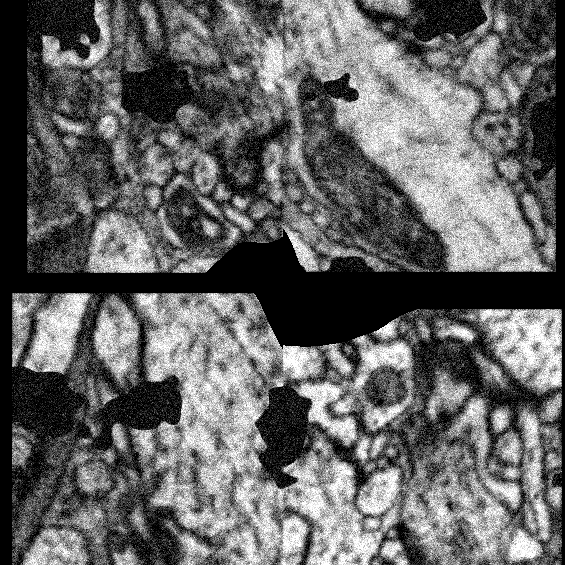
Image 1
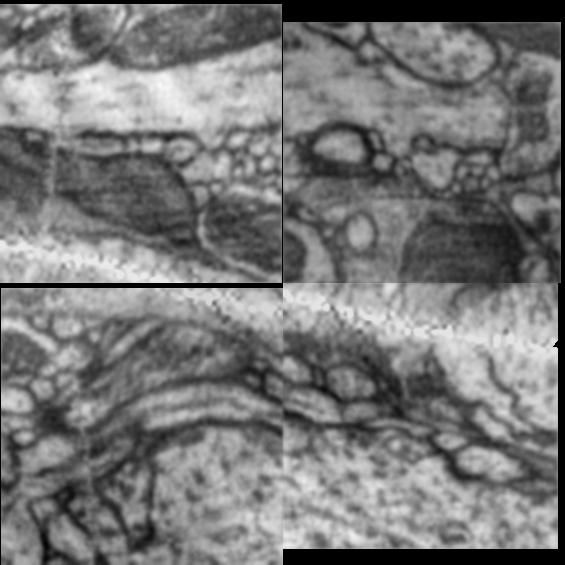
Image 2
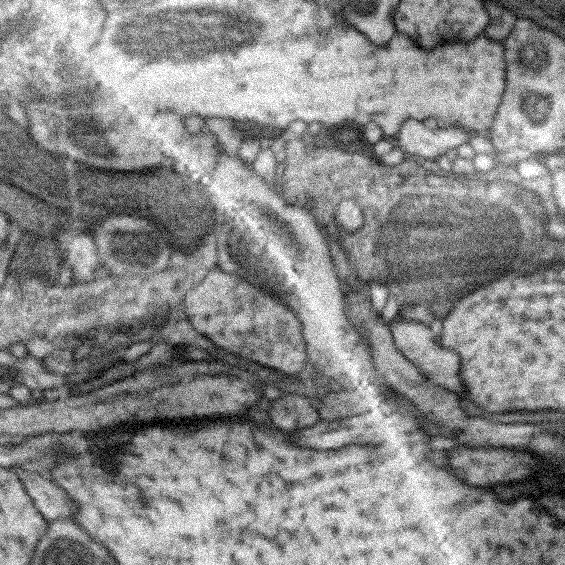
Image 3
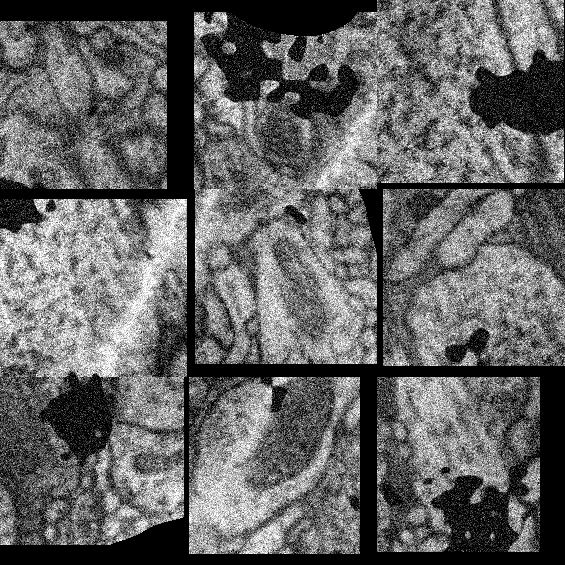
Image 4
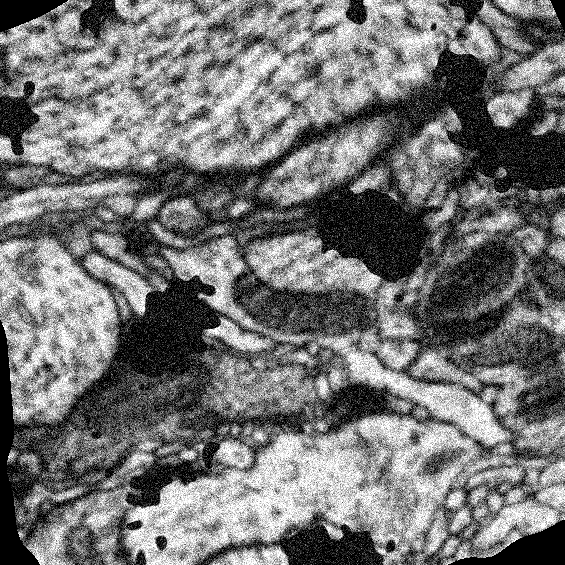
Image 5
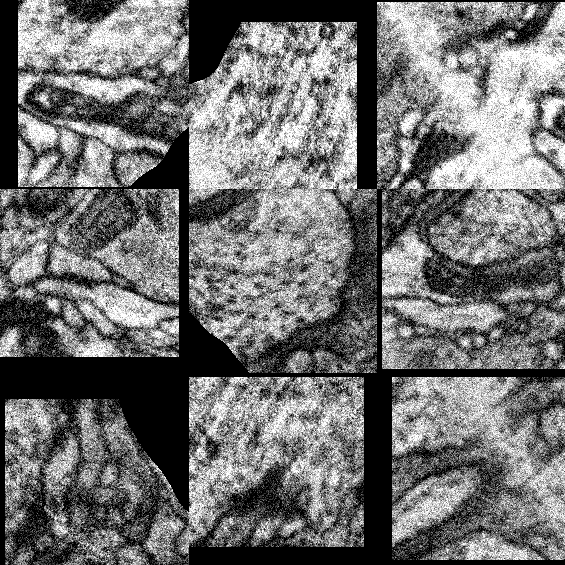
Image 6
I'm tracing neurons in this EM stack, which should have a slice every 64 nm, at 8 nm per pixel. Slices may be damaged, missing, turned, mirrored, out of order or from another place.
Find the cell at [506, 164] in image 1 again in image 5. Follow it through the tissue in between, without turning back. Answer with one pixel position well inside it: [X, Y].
[217, 276]

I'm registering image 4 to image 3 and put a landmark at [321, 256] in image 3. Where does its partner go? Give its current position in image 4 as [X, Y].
[296, 497]

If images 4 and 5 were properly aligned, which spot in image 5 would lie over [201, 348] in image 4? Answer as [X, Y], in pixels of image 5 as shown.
[399, 339]

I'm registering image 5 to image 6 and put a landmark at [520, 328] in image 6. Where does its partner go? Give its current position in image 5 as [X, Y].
[304, 363]

